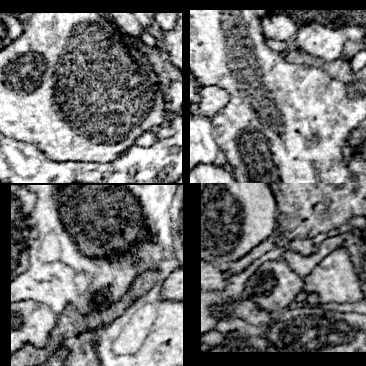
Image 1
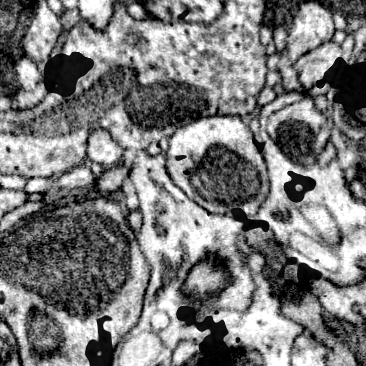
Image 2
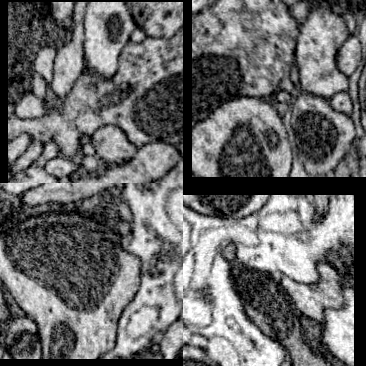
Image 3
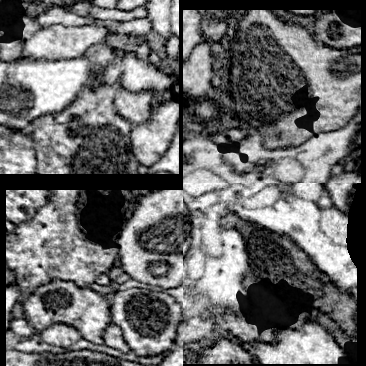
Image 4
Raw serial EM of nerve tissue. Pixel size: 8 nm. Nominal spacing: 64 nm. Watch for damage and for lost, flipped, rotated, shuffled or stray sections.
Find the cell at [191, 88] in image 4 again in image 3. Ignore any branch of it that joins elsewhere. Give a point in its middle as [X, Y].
[76, 184]

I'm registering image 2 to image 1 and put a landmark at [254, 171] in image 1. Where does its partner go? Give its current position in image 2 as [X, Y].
[166, 112]

